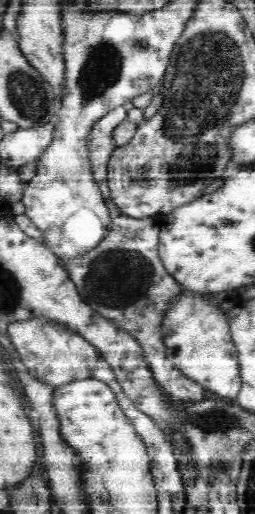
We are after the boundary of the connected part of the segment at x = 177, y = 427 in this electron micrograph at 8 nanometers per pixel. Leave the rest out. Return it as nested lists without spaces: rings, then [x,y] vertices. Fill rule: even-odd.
[[[129,105],[110,110],[103,117],[95,120],[95,123],[91,123],[87,135],[84,136],[89,165],[110,211],[113,229],[97,249],[77,261],[66,262],[66,267],[81,299],[99,315],[113,322],[120,330],[127,332],[131,338],[139,342],[139,349],[143,352],[143,361],[147,362],[147,367],[151,370],[151,379],[159,389],[160,397],[163,397],[163,405],[167,406],[167,410],[171,410],[171,419],[164,425],[164,431],[172,441],[177,459],[179,459],[178,469],[186,495],[186,491],[193,491],[193,487],[202,477],[200,471],[197,470],[197,463],[191,461],[195,459],[195,445],[191,444],[189,431],[186,431],[186,423],[182,423],[178,415],[182,414],[187,406],[199,405],[205,399],[205,391],[197,382],[183,377],[166,354],[160,320],[163,319],[167,299],[176,295],[179,286],[177,286],[178,281],[167,271],[165,264],[161,261],[158,251],[160,229],[157,222],[149,218],[137,219],[123,214],[121,208],[114,202],[110,184],[107,182],[110,179],[108,163],[118,148],[113,139],[114,129],[127,119],[129,113]]]

